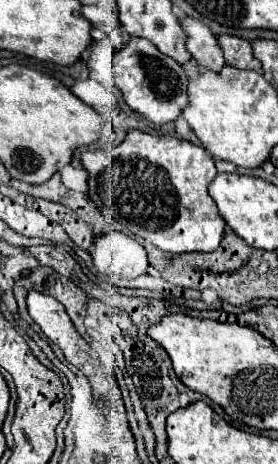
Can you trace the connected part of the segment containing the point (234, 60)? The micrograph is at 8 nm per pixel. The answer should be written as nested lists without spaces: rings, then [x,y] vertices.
[[[220,35],[218,43],[224,51],[224,59],[228,65],[238,67],[238,69],[254,69],[254,71],[258,71],[262,67],[260,61],[252,55],[250,41],[244,41],[244,39],[232,37],[232,35]]]

